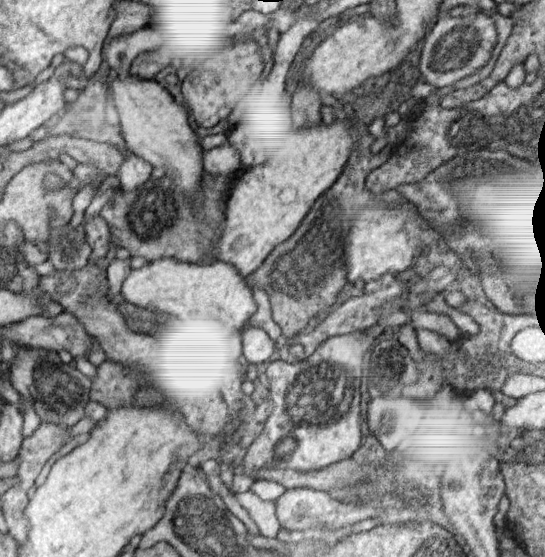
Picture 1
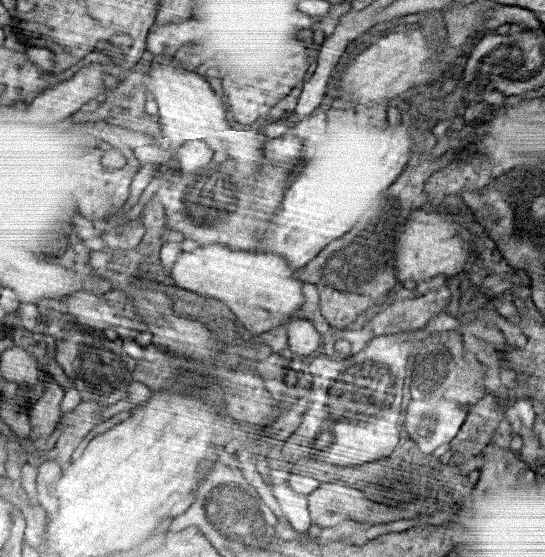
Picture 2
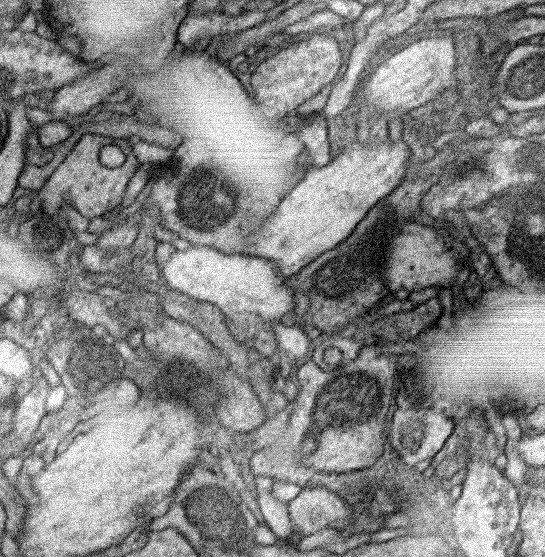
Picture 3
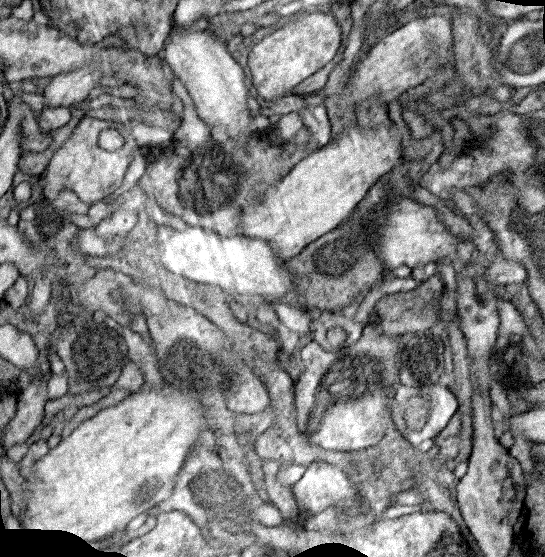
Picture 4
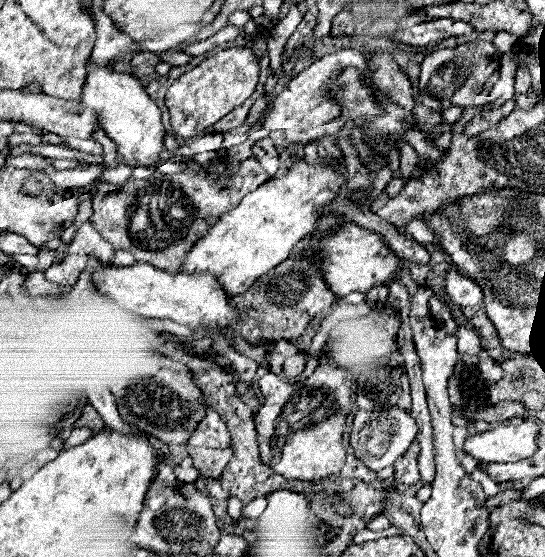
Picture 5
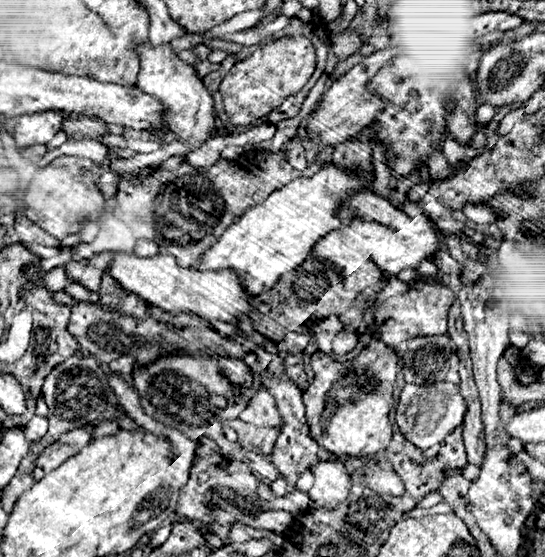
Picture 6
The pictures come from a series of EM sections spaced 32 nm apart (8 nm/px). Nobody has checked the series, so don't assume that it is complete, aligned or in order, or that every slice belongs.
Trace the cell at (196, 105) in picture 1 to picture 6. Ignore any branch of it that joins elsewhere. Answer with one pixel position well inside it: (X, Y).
(258, 83)

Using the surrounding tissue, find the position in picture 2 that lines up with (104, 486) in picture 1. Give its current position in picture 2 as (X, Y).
(139, 466)

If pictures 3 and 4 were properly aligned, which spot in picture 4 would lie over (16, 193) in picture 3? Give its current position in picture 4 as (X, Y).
(17, 178)

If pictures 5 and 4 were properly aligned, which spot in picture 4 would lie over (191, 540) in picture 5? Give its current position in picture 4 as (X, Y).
(226, 506)

